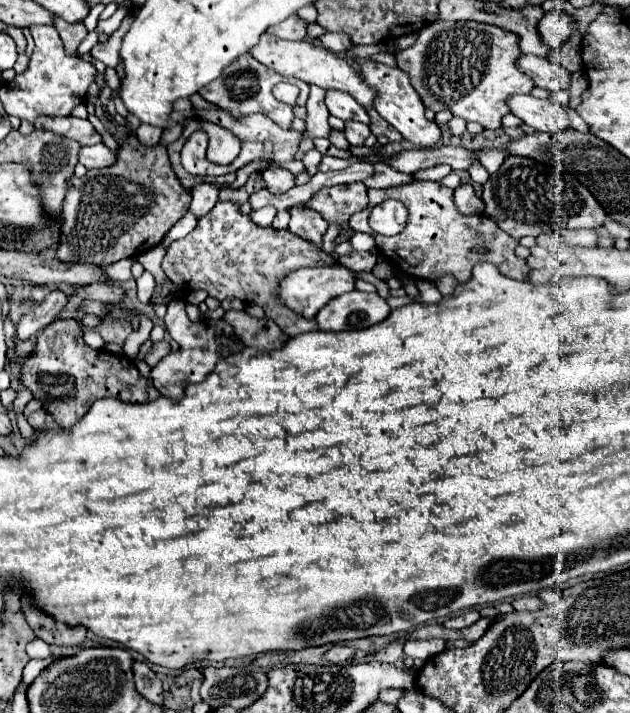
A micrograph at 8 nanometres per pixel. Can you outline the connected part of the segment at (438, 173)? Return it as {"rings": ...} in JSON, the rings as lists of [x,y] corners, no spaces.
{"rings":[[[434,166],[434,168],[428,168],[428,170],[422,170],[416,174],[416,178],[424,178],[424,180],[442,180],[444,176],[448,176],[452,172],[452,168],[448,166]]]}

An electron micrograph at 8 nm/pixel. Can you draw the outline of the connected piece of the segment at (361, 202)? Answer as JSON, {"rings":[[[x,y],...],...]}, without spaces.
{"rings":[[[354,182],[322,188],[312,196],[312,200],[306,206],[320,212],[326,218],[326,222],[338,222],[340,228],[344,230],[352,214],[368,208],[366,186],[362,182]]]}

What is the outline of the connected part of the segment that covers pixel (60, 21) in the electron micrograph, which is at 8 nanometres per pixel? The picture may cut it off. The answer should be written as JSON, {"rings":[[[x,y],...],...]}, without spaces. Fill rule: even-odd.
{"rings":[[[54,16],[54,28],[58,30],[58,34],[60,34],[62,42],[64,42],[66,54],[72,54],[72,56],[78,56],[78,58],[80,58],[78,46],[80,46],[80,42],[82,42],[82,40],[86,38],[86,34],[88,34],[86,26],[84,26],[82,22],[70,24],[70,22],[66,22],[64,18]]]}

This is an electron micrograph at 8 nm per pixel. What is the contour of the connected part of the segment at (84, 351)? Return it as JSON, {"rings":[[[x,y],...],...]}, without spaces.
{"rings":[[[54,320],[42,334],[38,334],[30,354],[22,358],[12,356],[12,360],[20,366],[20,382],[32,390],[36,400],[46,404],[48,414],[54,416],[58,426],[68,430],[84,418],[94,400],[118,398],[130,404],[146,404],[160,398],[158,390],[148,386],[146,378],[128,356],[118,354],[116,358],[116,354],[108,350],[94,350],[86,346],[74,320]]]}

